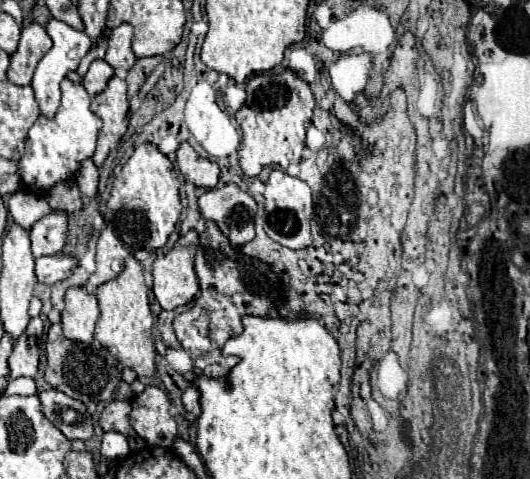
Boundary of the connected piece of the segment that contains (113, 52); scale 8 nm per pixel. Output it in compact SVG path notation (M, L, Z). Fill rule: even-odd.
M122 23L112 29L110 41L108 41L108 51L104 61L112 65L114 69L130 69L136 63L136 55L132 51L132 35L134 27L130 23Z

